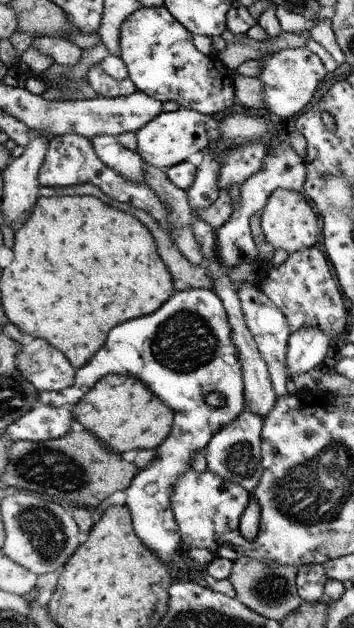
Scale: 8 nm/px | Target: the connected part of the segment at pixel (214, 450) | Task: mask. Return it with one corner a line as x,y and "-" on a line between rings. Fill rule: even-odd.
245,407
243,413
234,422
228,423
223,430
220,430
206,446
206,465
208,465
206,471
220,475
224,481
245,487
246,491
254,491
263,474
263,425
262,417

